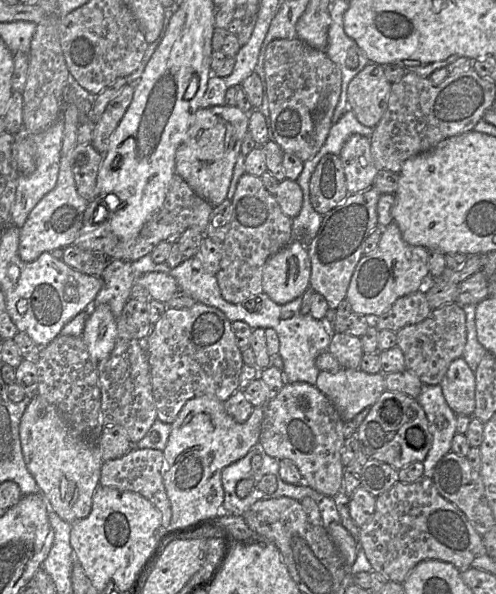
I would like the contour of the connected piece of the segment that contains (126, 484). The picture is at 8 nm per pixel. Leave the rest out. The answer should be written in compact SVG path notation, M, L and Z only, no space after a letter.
M131 448L120 458L103 461L99 484L104 487L138 493L148 499L162 514L162 527L171 521L171 504L162 478L163 451L150 448Z

